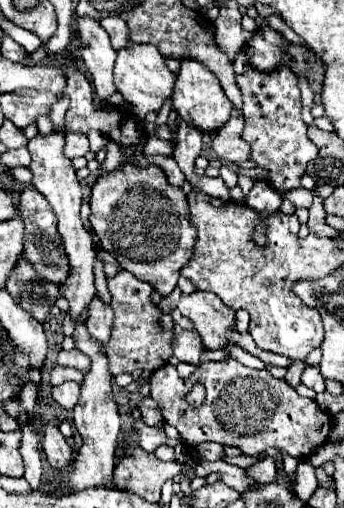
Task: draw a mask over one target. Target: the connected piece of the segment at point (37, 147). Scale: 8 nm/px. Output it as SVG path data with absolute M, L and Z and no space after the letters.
M59 97L59 101L51 107L49 119L53 121L53 133L47 137L33 137L27 143L27 149L31 153L31 165L29 171L33 173L33 185L37 191L51 203L53 211L57 213L57 227L63 237L63 245L67 249L67 255L71 257L71 281L63 285L61 295L69 301L69 315L79 317L81 311L91 303L95 297L95 285L93 285L93 261L95 261L95 249L93 249L93 239L91 233L83 227L79 211L81 211L81 185L75 177L75 169L71 167L71 161L63 157L63 145L65 145L65 135L63 135L63 119L67 111L67 97Z

